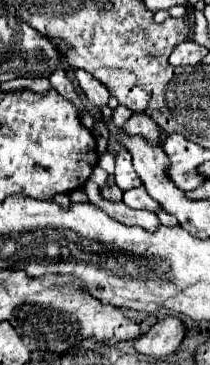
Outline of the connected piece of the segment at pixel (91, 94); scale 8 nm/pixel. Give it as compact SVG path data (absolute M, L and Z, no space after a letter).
M75 70L75 76L79 80L79 86L81 90L85 92L87 100L93 104L93 106L105 106L111 92L107 90L107 86L103 86L99 80L91 78L91 74L87 74L85 70Z

